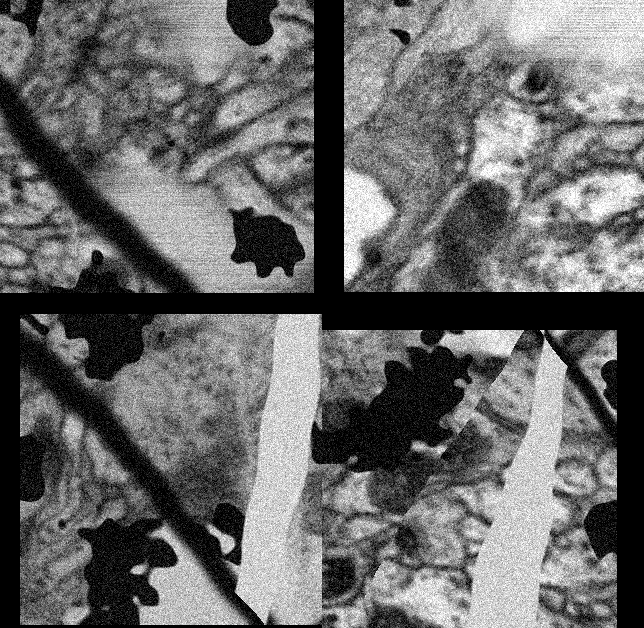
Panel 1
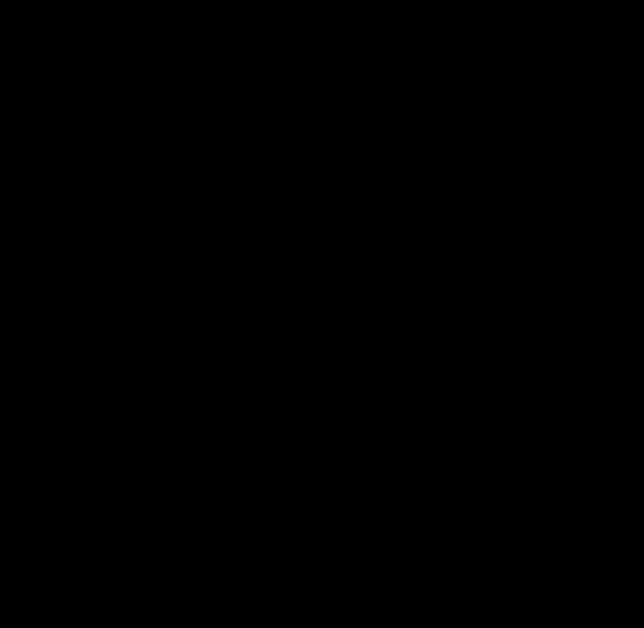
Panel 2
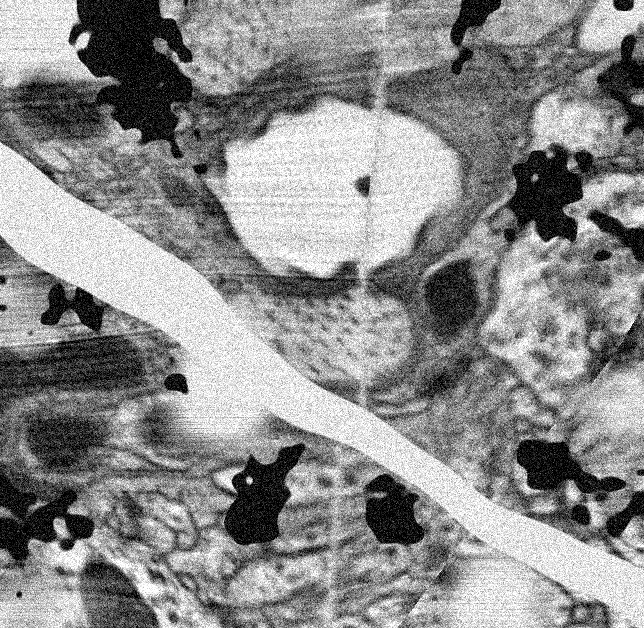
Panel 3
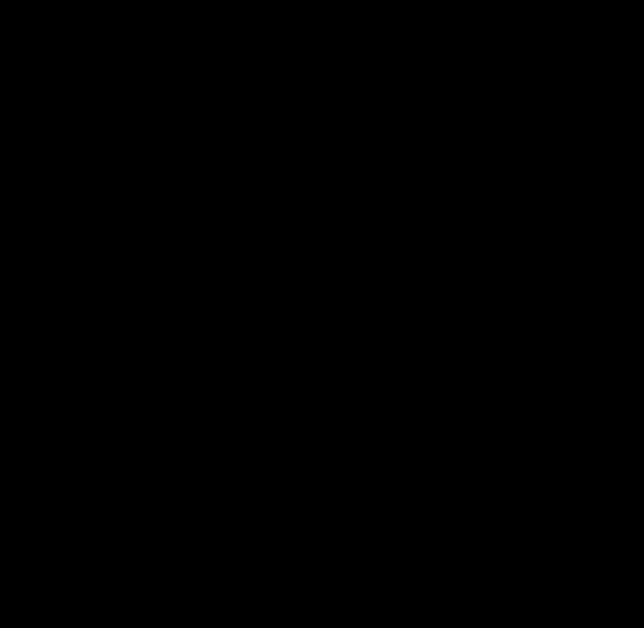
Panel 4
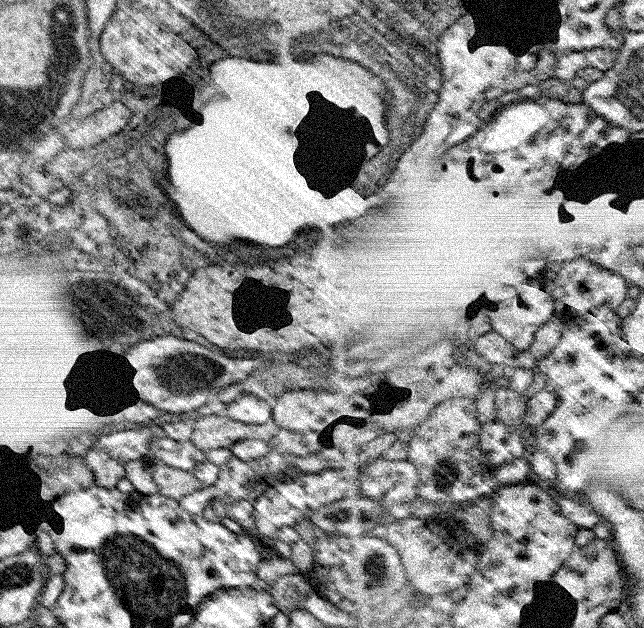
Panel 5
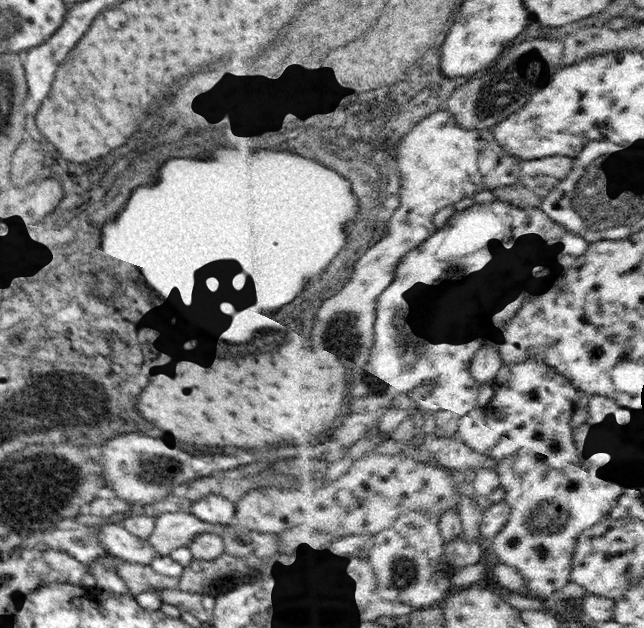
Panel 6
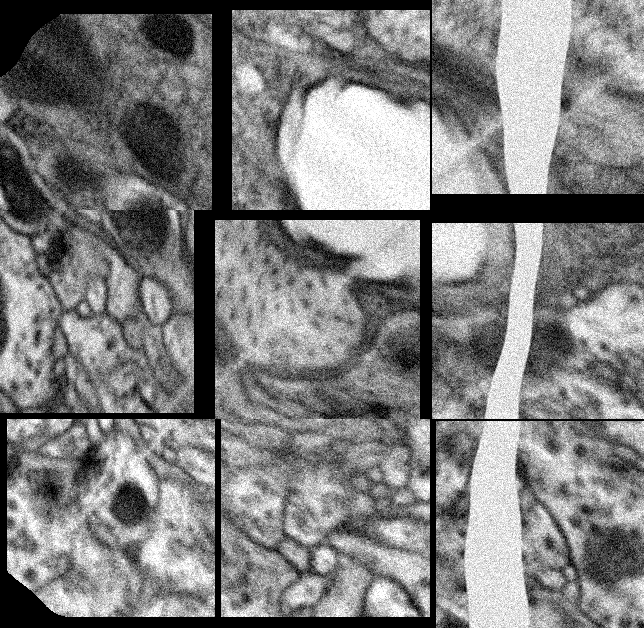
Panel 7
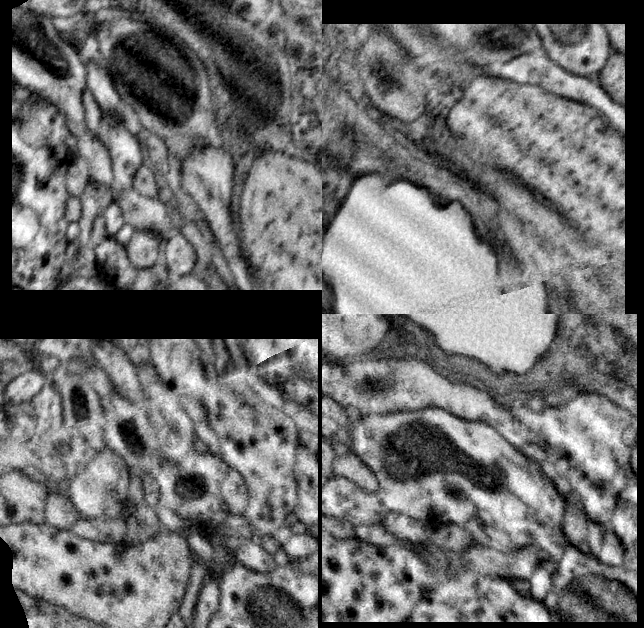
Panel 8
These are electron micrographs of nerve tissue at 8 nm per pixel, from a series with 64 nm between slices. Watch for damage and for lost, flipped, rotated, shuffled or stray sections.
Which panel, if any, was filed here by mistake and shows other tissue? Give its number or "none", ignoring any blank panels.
none

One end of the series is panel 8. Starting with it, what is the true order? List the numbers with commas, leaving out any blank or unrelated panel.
8, 6, 5, 3, 7, 1

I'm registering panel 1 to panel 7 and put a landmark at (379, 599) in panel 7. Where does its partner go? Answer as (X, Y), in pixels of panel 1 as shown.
(272, 173)

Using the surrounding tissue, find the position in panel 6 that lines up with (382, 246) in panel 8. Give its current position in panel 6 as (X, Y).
(178, 254)

